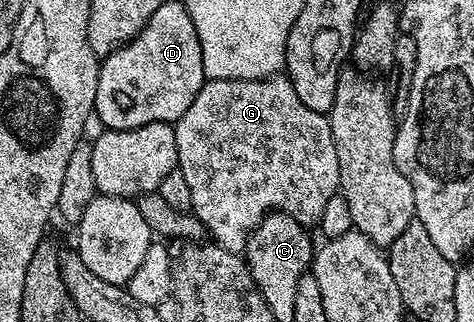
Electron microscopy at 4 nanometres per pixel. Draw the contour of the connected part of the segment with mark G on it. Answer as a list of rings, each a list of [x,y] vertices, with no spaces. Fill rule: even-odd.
[[[276,76],[260,80],[212,78],[204,81],[193,104],[174,123],[178,169],[189,184],[191,210],[201,220],[204,231],[216,246],[242,255],[249,236],[265,215],[278,212],[293,216],[301,225],[314,227],[329,196],[340,193],[337,148],[330,117],[305,108],[291,79]]]

